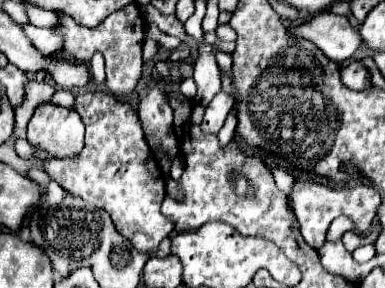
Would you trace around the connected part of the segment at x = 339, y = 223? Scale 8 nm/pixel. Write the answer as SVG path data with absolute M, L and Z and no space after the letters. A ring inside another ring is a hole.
M346 216L337 217L330 225L328 232L334 232L334 242L337 241L347 231L354 231L354 224Z

